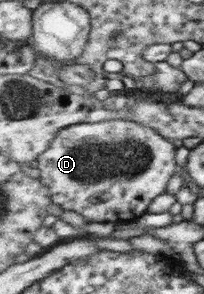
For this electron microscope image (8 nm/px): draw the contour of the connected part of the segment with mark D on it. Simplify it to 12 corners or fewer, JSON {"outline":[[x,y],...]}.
{"outline":[[120,119],[62,129],[42,153],[52,204],[132,223],[176,147]]}

